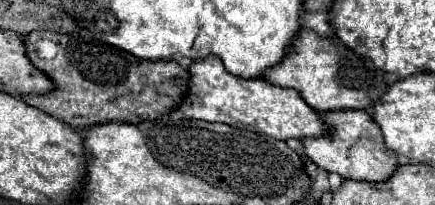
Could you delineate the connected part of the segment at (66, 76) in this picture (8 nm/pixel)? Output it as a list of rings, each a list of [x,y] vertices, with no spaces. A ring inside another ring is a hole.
[[[32,31],[24,37],[24,45],[30,61],[52,79],[54,89],[44,95],[22,95],[22,99],[74,129],[88,129],[110,121],[140,123],[156,119],[162,113],[170,113],[170,107],[178,105],[186,91],[188,71],[176,61],[144,61],[98,39],[84,39],[80,35],[64,35],[56,31]],[[38,39],[50,39],[56,43],[56,55],[52,59],[36,55],[34,43]]]

